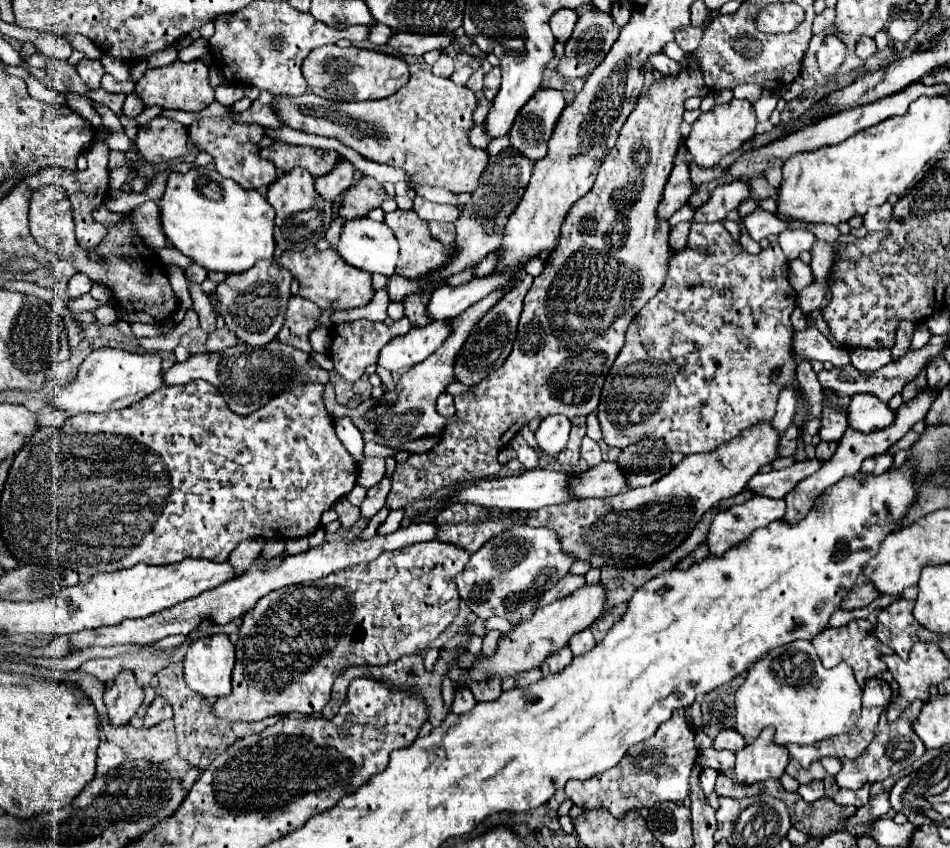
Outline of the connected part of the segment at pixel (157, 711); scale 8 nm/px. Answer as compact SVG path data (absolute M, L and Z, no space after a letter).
M156 698L146 712L142 726L152 728L152 726L156 726L162 720L168 720L168 718L172 718L172 706L168 702L164 702L164 698Z

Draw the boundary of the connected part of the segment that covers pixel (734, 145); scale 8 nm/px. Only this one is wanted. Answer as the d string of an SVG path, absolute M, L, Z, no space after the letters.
M732 100L728 104L714 106L710 112L700 114L700 118L692 124L688 138L684 138L686 150L692 154L692 160L702 168L716 166L726 154L740 150L742 144L756 134L756 114L754 106L748 100Z

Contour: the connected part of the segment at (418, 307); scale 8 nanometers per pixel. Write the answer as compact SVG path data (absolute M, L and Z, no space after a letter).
M408 294L402 300L404 316L410 320L412 326L426 326L428 324L428 294Z

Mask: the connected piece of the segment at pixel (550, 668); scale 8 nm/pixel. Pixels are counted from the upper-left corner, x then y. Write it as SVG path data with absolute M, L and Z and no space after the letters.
M562 648L560 652L552 654L552 656L542 664L542 674L544 674L544 676L556 674L556 672L564 670L570 662L572 662L572 652L570 652L570 648Z

